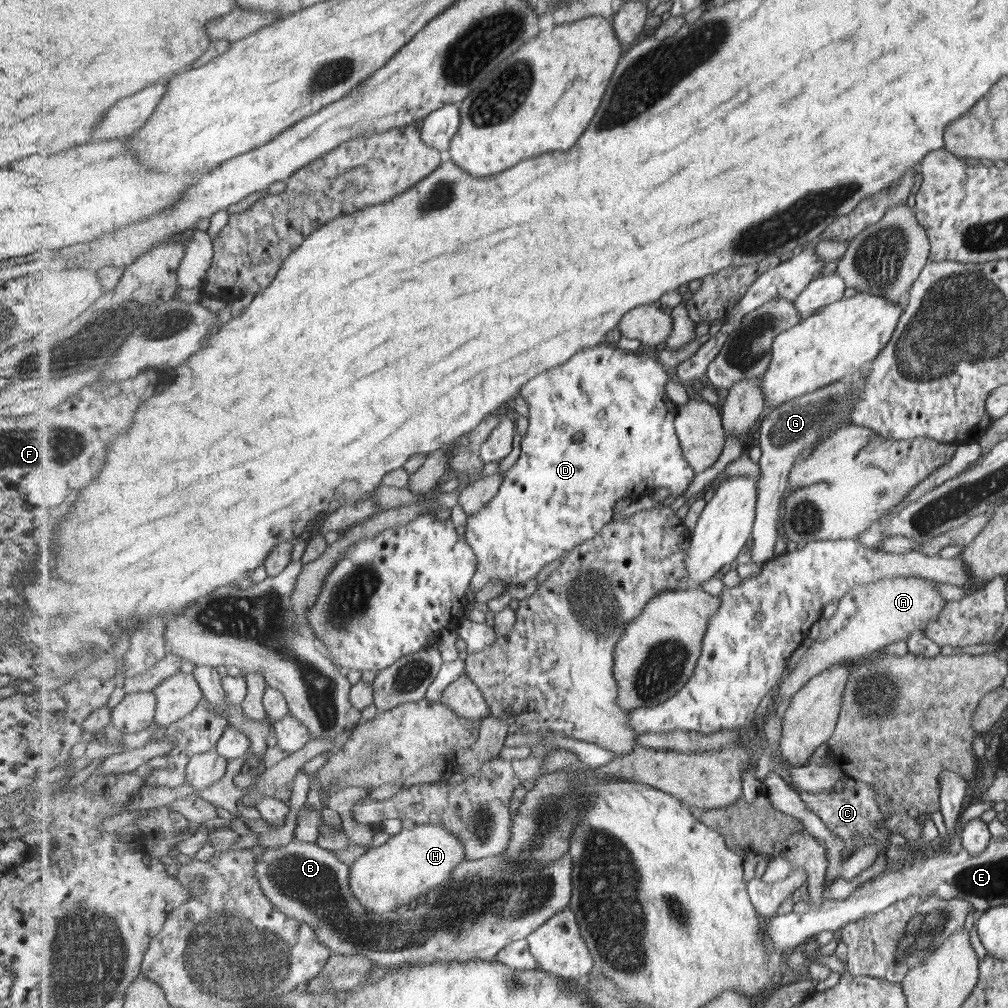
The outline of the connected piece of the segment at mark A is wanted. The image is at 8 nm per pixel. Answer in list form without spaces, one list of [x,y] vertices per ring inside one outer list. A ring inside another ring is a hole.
[[[895,575],[877,579],[873,583],[855,585],[851,594],[843,596],[827,624],[821,626],[809,653],[803,655],[797,667],[779,685],[773,701],[777,704],[785,700],[791,702],[797,691],[823,670],[842,662],[862,659],[898,640],[906,642],[913,630],[924,629],[926,624],[939,616],[946,604],[935,589],[935,583],[921,577]]]

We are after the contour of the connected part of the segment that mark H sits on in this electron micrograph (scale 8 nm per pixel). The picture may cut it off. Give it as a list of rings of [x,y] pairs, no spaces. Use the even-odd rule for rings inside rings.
[[[439,824],[416,825],[411,830],[402,829],[396,835],[391,836],[382,846],[367,849],[351,864],[351,877],[349,877],[351,892],[363,904],[363,908],[369,912],[385,914],[401,910],[403,907],[407,907],[411,900],[416,900],[417,896],[429,895],[431,889],[452,878],[455,867],[459,867],[459,863],[466,860],[464,847],[460,841],[451,830],[447,830],[445,826],[439,826]]]

